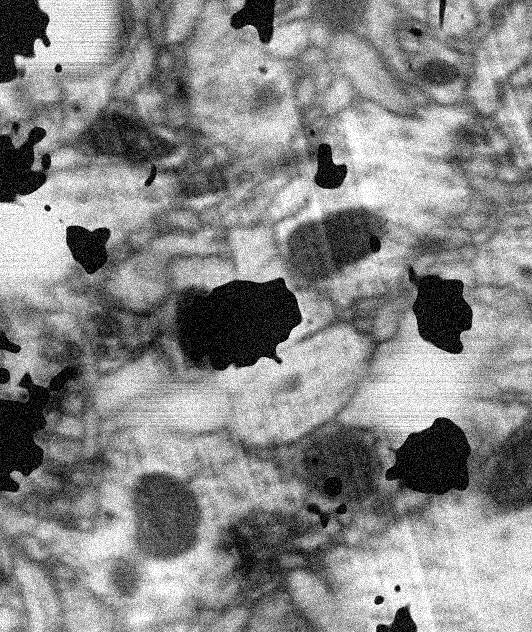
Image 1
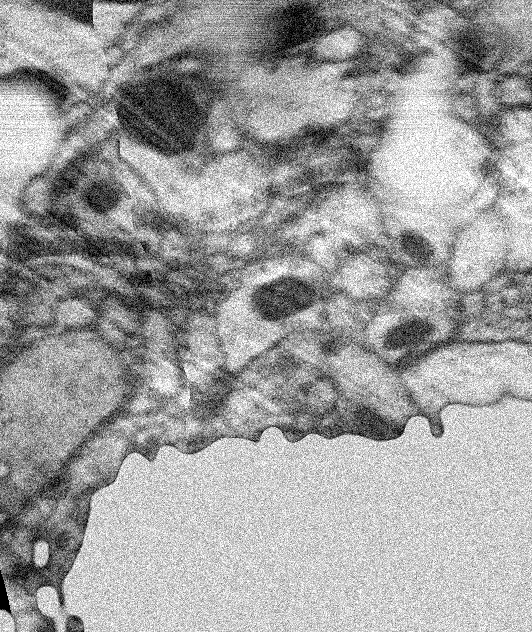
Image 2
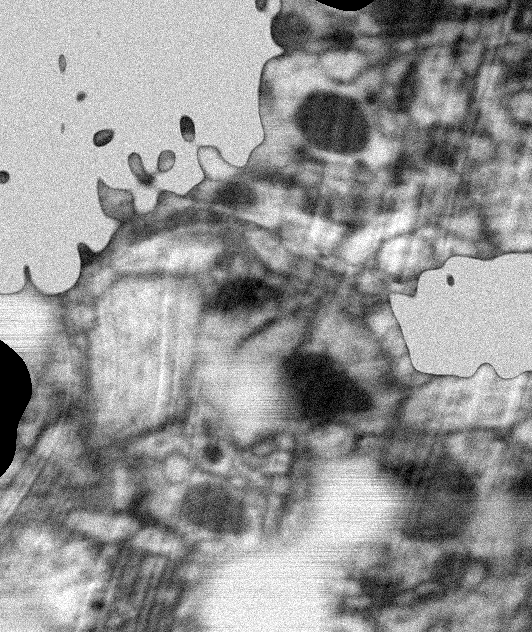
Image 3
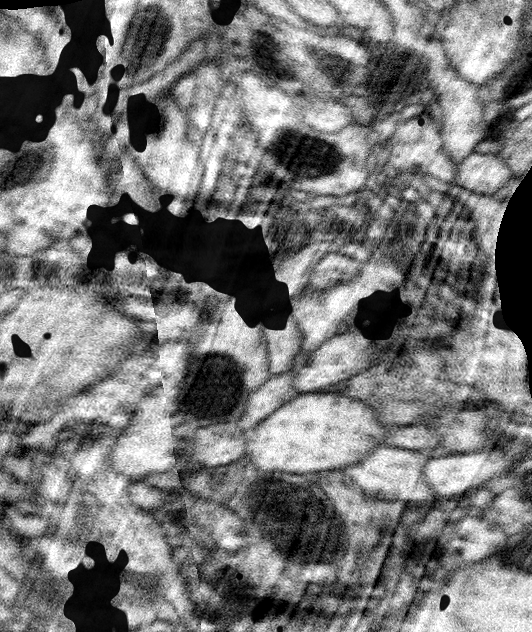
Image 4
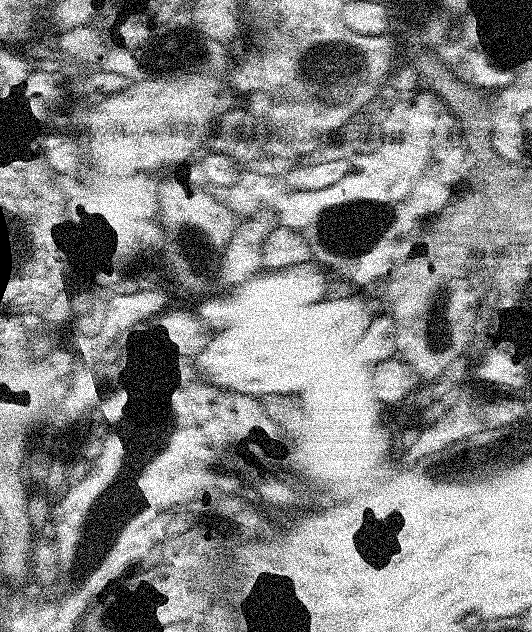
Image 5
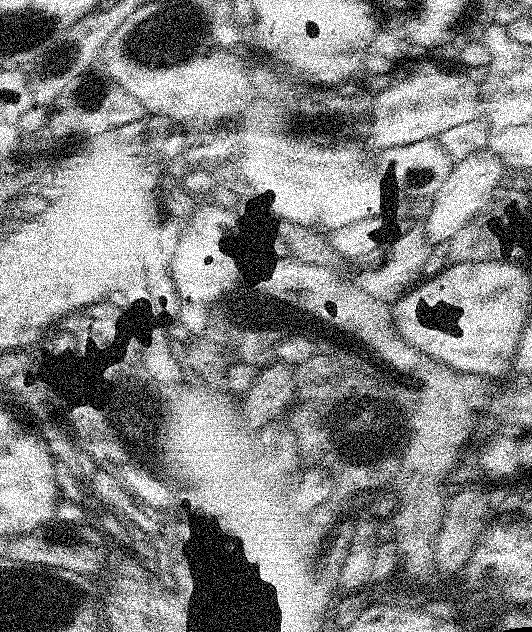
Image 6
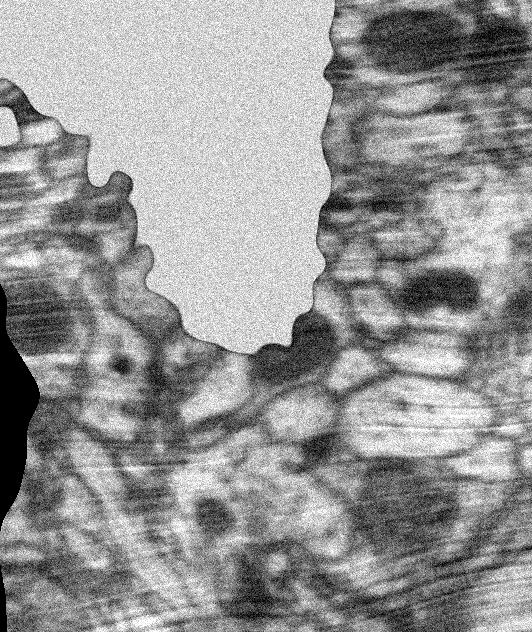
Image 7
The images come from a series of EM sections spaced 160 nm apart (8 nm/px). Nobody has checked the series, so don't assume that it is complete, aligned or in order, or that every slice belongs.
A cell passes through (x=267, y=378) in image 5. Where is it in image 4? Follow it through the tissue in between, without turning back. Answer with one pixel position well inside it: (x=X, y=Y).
(x=314, y=433)

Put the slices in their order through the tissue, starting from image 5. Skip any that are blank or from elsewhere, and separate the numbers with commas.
5, 1, 7, 4, 3, 6, 2

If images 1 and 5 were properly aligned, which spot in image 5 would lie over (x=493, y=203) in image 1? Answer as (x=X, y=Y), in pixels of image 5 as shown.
(x=496, y=174)

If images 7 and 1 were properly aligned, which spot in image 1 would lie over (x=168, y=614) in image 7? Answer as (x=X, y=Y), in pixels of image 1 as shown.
(x=116, y=602)

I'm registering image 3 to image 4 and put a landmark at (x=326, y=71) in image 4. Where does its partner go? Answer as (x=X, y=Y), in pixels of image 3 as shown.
(x=329, y=16)

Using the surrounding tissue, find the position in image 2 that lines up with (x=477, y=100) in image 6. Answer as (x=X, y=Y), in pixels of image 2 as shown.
(x=466, y=175)

